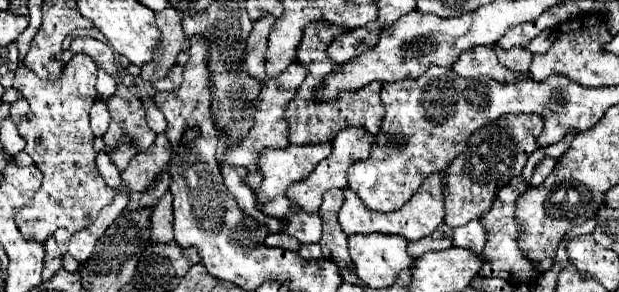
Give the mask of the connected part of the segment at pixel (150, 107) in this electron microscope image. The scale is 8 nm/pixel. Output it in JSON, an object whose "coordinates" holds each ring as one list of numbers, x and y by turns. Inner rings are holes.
{"coordinates":[[144,99,142,101,142,105,144,105,144,109,146,109,146,117,148,117,148,125,154,129,154,133,164,133,166,131,166,121,164,121,164,115,158,111,158,107,154,105,154,101,150,101,150,99]]}

